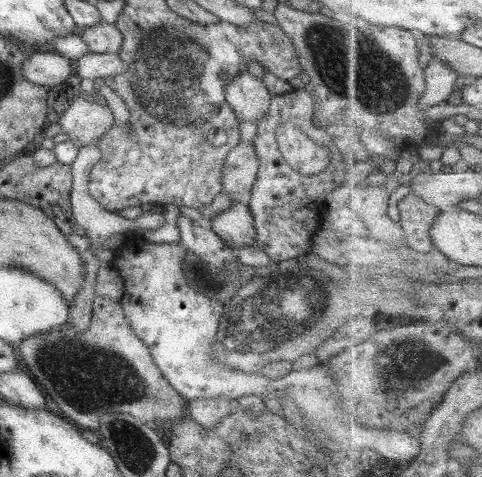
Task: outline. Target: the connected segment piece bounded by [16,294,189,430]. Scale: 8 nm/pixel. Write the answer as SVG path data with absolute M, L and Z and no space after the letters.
M100 294L93 300L92 318L86 332L76 332L72 322L67 321L62 328L54 328L44 334L28 336L16 349L17 354L24 359L30 374L46 394L58 404L63 414L78 427L96 430L99 426L100 414L116 411L125 412L136 418L146 420L175 420L188 414L189 400L185 399L168 383L160 372L160 367L154 363L146 344L137 338L124 316L121 304L104 298Z

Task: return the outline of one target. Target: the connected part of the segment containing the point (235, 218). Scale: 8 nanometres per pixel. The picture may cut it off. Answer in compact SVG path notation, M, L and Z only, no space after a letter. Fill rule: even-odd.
M236 201L209 222L209 227L229 246L237 250L255 244L254 218L248 204Z

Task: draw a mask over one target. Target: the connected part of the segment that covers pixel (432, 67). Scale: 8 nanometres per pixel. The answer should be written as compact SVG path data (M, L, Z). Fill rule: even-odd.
M433 58L429 62L425 74L427 75L428 89L420 101L422 110L450 100L452 92L456 90L456 80L460 78L460 72L450 68L450 64L444 62L442 58Z

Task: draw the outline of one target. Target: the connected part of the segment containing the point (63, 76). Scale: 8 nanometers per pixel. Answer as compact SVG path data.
M31 51L29 57L22 62L22 75L35 85L51 88L63 84L70 74L72 62L55 51Z

